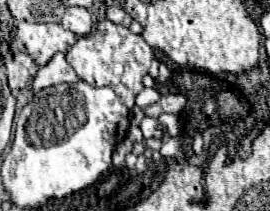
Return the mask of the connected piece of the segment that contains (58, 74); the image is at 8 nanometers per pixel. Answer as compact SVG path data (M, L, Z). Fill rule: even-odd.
M57 52L49 64L45 64L43 68L39 68L35 80L33 80L33 90L39 92L45 86L55 86L55 84L63 84L63 82L77 82L79 76L75 74L75 70L71 68L71 64L65 60L63 52Z

